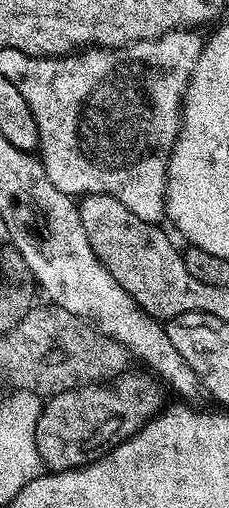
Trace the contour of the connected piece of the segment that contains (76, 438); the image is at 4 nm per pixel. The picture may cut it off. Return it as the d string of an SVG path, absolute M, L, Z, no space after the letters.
M128 370L116 380L65 390L44 403L35 427L35 441L39 457L51 472L87 467L108 456L115 447L146 427L148 421L159 416L164 385L150 371L140 371Z

